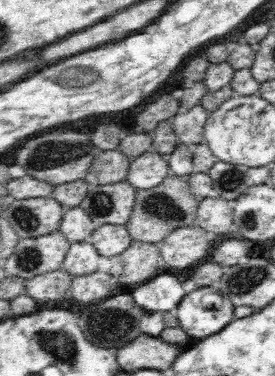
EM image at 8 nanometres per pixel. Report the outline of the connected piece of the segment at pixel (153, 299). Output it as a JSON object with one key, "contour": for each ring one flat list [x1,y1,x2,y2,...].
{"contour":[[170,273,161,274,149,282,129,290,135,303,141,309,150,313,165,313,177,309,177,304,184,298,185,292,181,287,182,280]]}

